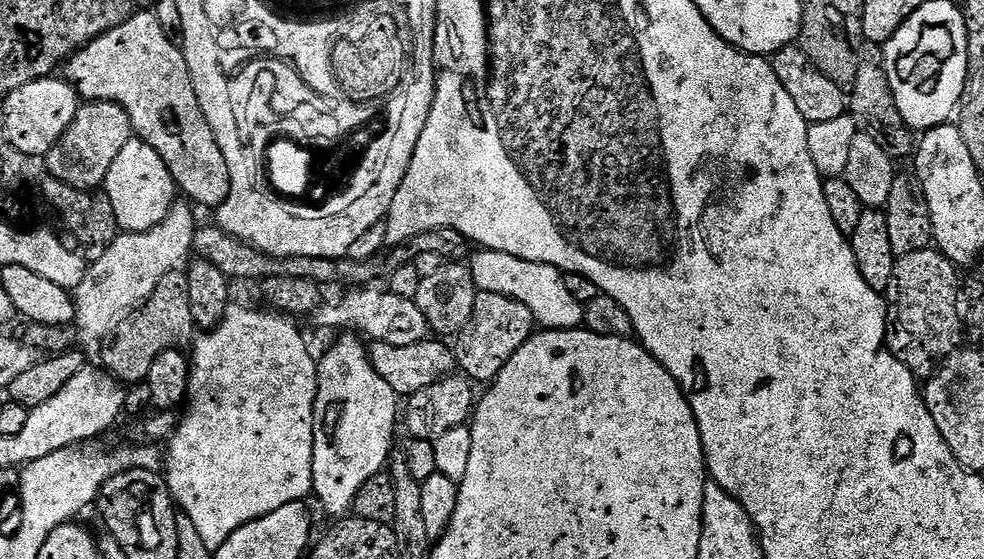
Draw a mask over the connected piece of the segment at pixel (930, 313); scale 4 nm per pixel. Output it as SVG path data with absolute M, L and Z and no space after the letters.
M931 247L920 252L906 254L897 259L894 278L886 293L890 313L890 331L886 341L887 351L898 358L917 378L927 378L961 347L960 335L965 335L966 325L962 319L962 280L956 277L957 265L947 260L938 250Z

